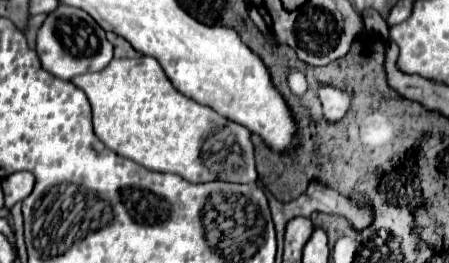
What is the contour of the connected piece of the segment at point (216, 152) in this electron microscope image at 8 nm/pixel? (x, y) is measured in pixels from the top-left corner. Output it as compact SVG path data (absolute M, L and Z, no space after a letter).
M142 56L136 60L112 60L106 70L96 74L76 76L72 78L72 82L86 92L92 104L96 136L116 154L130 158L152 172L172 172L196 184L214 182L214 180L250 184L258 180L250 132L240 124L236 124L236 134L226 134L226 130L230 130L228 120L220 118L214 110L196 104L194 100L180 94L154 58Z

